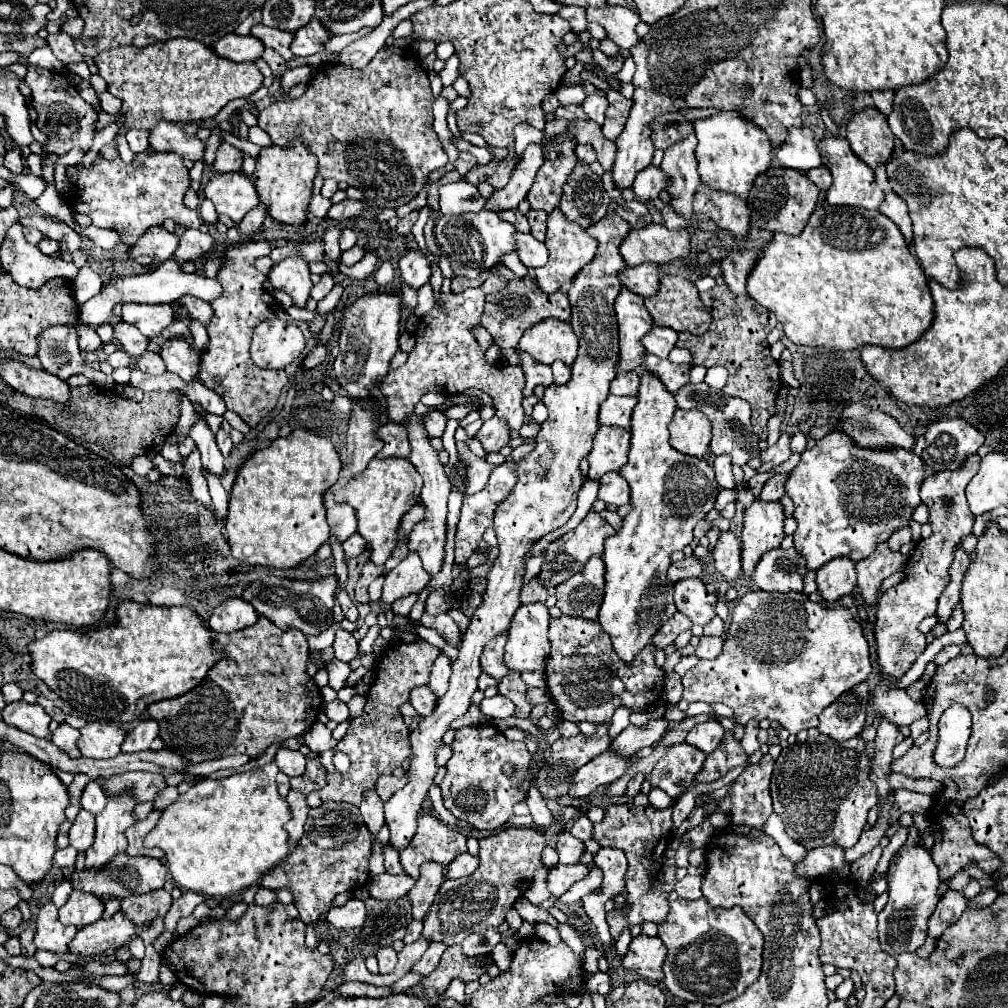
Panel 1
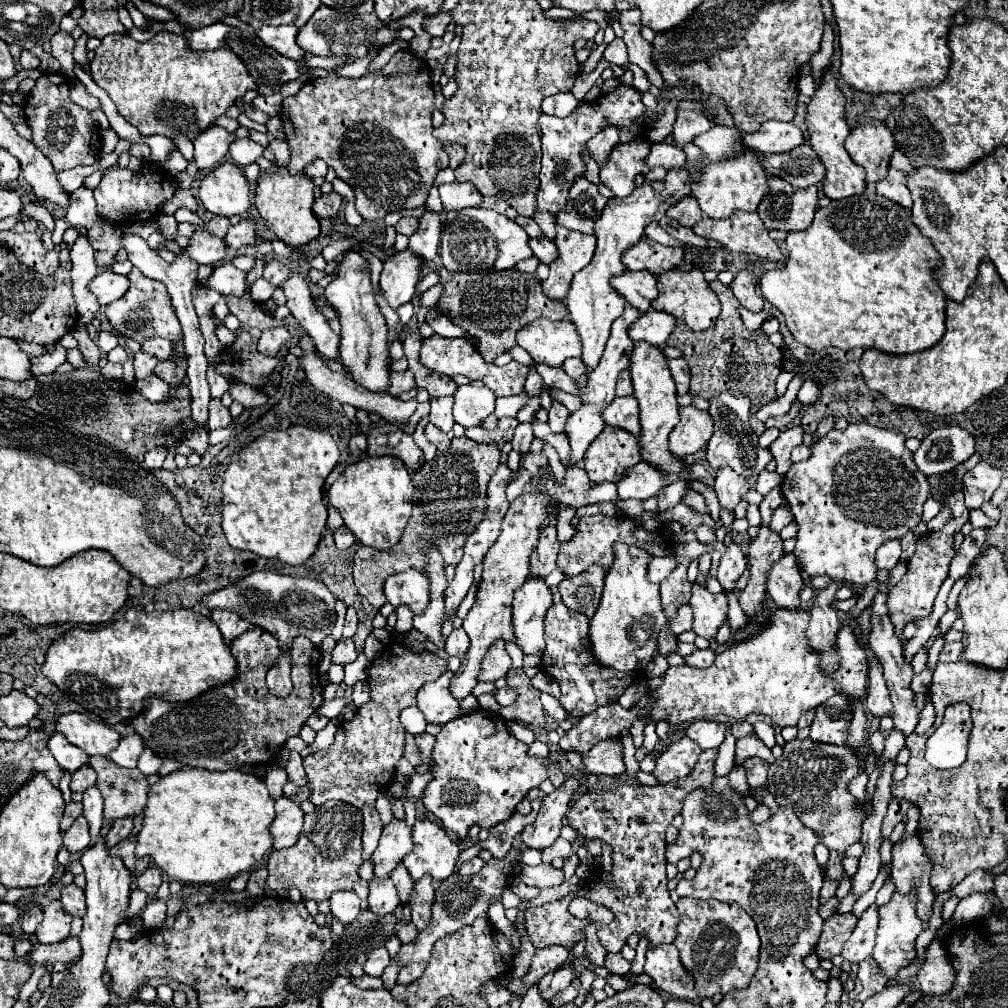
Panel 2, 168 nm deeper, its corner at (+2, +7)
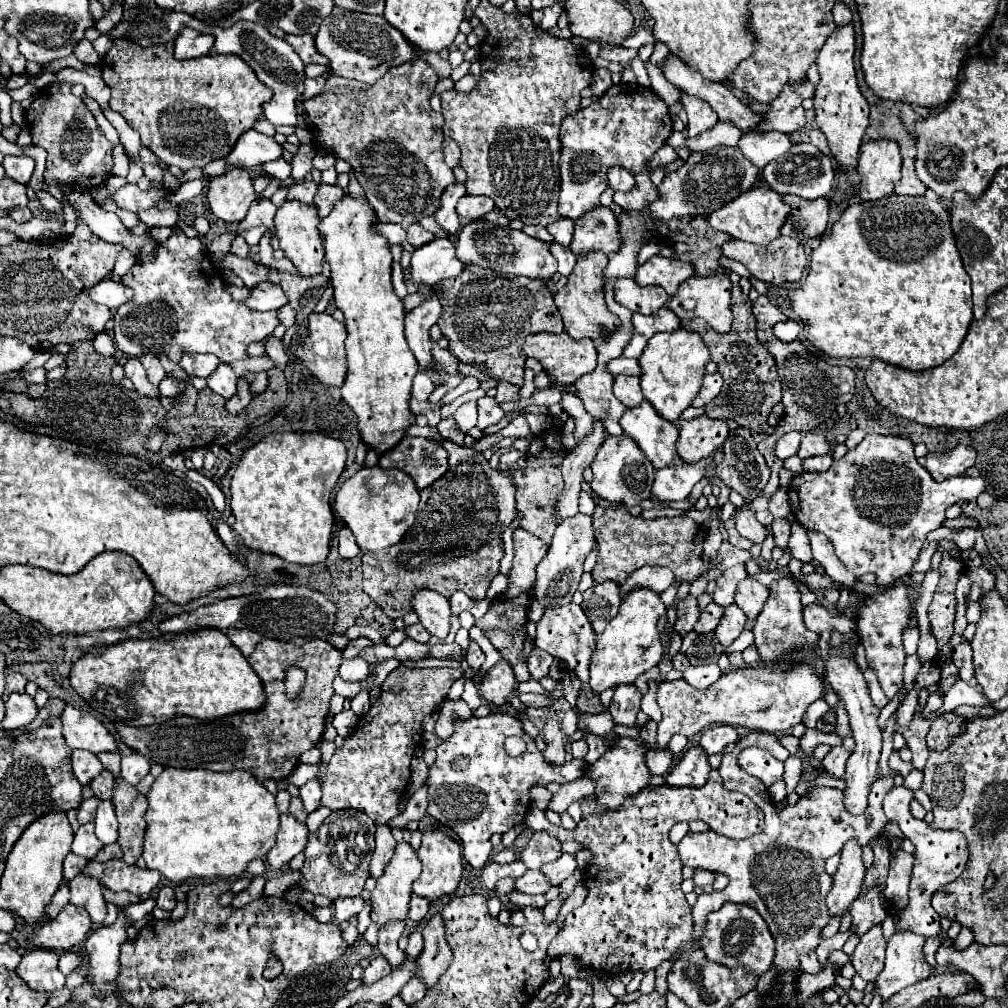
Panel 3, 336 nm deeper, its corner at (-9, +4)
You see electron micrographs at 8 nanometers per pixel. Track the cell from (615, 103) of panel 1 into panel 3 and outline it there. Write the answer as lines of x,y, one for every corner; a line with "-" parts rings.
613,166
609,170
609,188
613,192
629,192
635,188
633,174
627,174
627,170
619,170
619,166

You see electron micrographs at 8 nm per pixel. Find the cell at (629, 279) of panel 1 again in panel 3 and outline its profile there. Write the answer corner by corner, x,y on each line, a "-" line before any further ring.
619,278
615,284
615,300
639,314
655,314
667,300
667,292
659,286
637,286
633,278

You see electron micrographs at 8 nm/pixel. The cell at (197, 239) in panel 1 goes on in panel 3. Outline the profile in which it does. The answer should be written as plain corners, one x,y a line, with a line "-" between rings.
227,254
227,256
221,260
221,270
223,270
223,268
229,268
229,270
233,270
239,278
243,278
243,282
245,282
245,286
247,286
249,290
253,290
257,284
269,280
269,270
267,270
263,264
255,262
253,258
239,258
239,256
235,256
235,254

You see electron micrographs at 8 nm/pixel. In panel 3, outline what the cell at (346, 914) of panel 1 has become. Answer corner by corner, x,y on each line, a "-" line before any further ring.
355,896
355,898
337,898
333,900
333,918
337,922
345,922
351,916
357,916
363,908
363,898

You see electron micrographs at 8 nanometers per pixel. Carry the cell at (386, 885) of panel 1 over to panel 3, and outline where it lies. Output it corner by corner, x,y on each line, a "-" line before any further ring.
389,922
387,928
379,930
377,950
391,964
391,968
397,968
397,966
401,966
407,960
405,958
405,952
401,952
399,946
397,946
397,940
403,934
403,928
405,928
403,922

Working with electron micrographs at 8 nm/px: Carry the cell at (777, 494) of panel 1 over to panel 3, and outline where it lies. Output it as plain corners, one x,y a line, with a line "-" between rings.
775,520
771,524
771,530
773,530
773,536
775,536
775,546
777,548
787,548
787,542
789,542
789,536
791,536
791,526
787,520

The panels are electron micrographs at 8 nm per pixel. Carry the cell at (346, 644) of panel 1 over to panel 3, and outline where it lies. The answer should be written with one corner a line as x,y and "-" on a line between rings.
351,658
351,660
343,660
341,668
339,668
339,676
345,682
363,682
367,680
369,674
369,664
363,658

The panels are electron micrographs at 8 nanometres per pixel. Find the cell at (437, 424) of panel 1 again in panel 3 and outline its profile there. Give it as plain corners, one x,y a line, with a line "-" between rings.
467,402
463,404
457,412
455,412
455,422
459,426
461,432
467,432
471,430
475,424
477,424
477,402

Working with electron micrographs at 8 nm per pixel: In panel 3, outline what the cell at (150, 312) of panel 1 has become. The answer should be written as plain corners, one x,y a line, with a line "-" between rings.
183,230
173,232
167,242
157,244
153,254
137,258
135,266
121,278
121,284
133,288
133,296
129,302
121,304
115,310
113,322
113,334
115,344
121,352
129,356
141,358
143,354
165,354
171,362
179,364
183,354
195,354
195,352
211,352
221,358
221,362
231,364
233,360
247,358
247,344
261,342
269,338
279,324
277,312
255,312
247,308
245,302
233,300
233,296
227,292
227,282
223,280
221,272
215,268
211,258
205,252
205,246
199,238
187,238

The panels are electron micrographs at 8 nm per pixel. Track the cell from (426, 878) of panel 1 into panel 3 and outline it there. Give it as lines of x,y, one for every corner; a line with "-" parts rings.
435,914
423,926
421,934
425,938
425,948
415,962
417,970
415,970
413,978
423,980
425,988
433,988
435,982
439,982
439,978
447,972
447,968
453,960
453,952
445,940
445,926
443,926
439,914

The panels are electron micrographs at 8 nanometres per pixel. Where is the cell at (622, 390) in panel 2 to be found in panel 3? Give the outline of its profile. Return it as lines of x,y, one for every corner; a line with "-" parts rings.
615,376
613,394
629,408
639,406
643,402
643,392
641,392
637,376

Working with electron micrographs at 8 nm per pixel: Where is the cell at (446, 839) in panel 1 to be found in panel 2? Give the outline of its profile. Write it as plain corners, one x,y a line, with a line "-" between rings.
416,819
412,839
414,849
404,857
404,865
414,881
418,881
424,873
430,873
434,881
442,881
454,873
462,853
460,841
450,837
430,819

